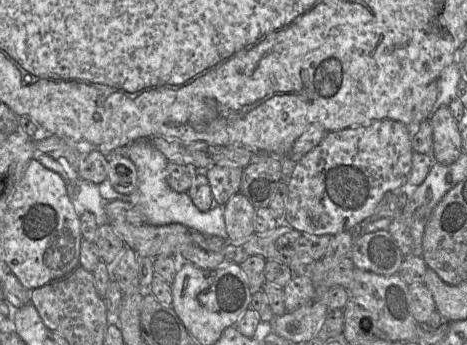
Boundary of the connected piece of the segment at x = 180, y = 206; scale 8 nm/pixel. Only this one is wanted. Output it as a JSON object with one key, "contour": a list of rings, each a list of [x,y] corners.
{"contour":[[[139,140],[128,145],[124,151],[114,151],[114,153],[124,153],[136,166],[138,185],[132,194],[118,193],[108,179],[99,184],[101,197],[106,201],[122,200],[141,206],[146,216],[146,223],[154,226],[162,226],[178,223],[186,226],[191,231],[200,232],[206,236],[218,236],[223,239],[228,238],[224,220],[224,206],[214,205],[206,212],[200,211],[192,202],[188,193],[174,191],[166,181],[166,166],[168,160],[150,140]]]}

